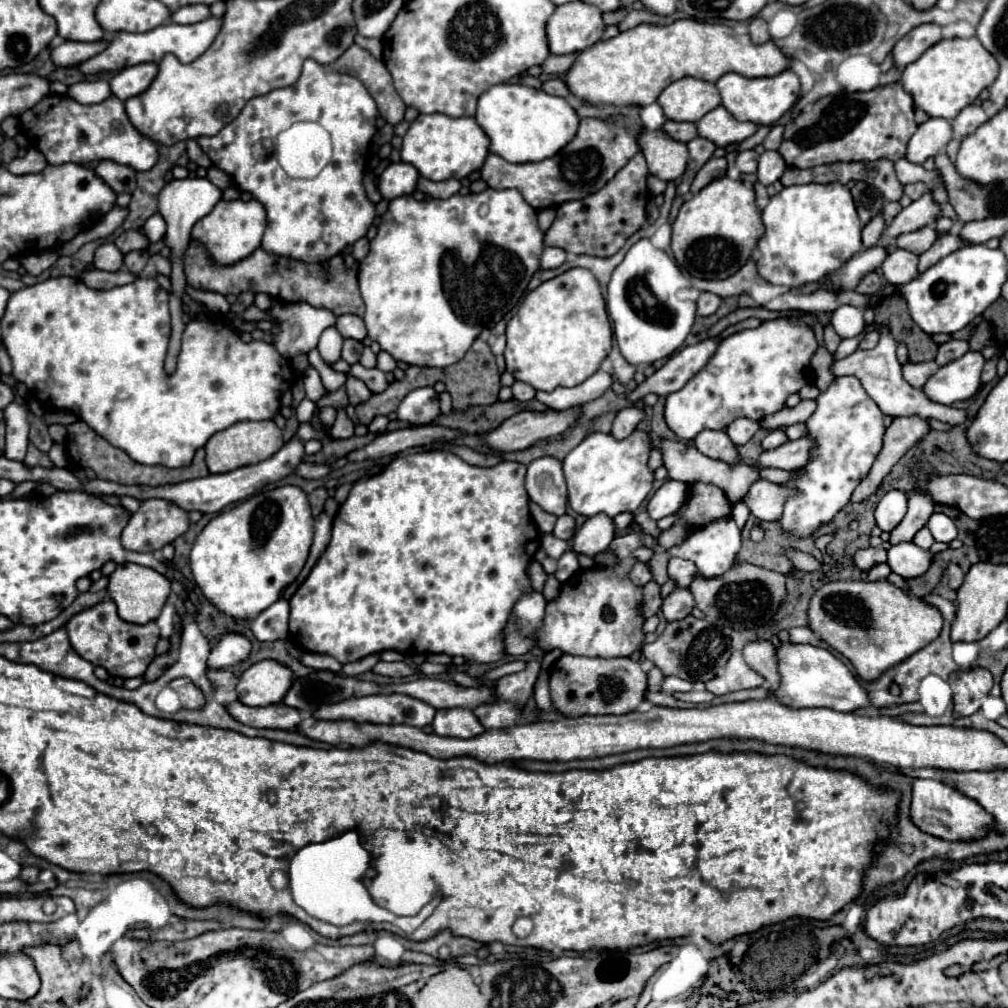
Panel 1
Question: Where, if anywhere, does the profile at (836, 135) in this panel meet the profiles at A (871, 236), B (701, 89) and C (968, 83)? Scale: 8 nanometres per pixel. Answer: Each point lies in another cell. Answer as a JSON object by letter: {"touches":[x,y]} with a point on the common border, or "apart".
{"A":"apart","B":"apart","C":{"touches":[908,93]}}

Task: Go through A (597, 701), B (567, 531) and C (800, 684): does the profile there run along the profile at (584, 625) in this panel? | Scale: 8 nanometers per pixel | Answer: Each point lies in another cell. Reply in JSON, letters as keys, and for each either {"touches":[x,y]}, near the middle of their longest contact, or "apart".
{"A":{"touches":[596,656]},"B":"apart","C":"apart"}

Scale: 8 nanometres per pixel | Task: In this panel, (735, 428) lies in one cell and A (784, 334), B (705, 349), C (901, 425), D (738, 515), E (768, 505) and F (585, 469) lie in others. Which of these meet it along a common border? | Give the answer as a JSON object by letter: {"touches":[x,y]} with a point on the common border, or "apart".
{"A":{"touches":[741,416]},"B":"apart","C":"apart","D":"apart","E":"apart","F":"apart"}

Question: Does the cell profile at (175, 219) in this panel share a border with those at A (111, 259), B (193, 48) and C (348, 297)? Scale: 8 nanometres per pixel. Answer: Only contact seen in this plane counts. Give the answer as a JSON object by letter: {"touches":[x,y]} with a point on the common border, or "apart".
{"A":"apart","B":"apart","C":{"touches":[183,263]}}

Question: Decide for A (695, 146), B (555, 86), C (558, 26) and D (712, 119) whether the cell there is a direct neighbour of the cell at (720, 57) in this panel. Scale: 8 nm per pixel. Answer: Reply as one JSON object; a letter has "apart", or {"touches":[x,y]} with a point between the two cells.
{"A":"apart","B":{"touches":[566,86]},"C":{"touches":[588,46]},"D":"apart"}

